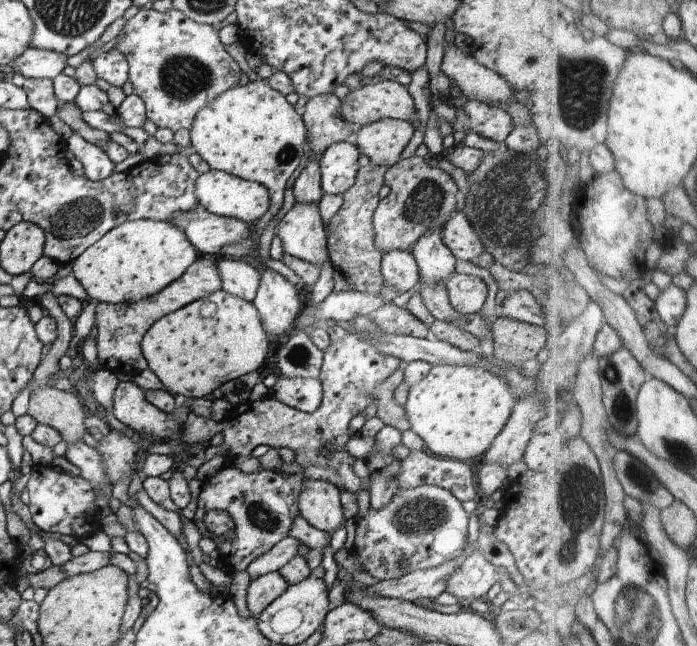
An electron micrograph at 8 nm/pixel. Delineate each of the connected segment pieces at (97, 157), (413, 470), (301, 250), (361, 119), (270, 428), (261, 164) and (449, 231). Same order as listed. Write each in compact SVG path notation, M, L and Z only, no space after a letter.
M78 133L66 142L67 149L82 163L87 180L102 181L115 174L114 162L98 146L86 142Z
M410 451L410 455L399 462L399 489L433 485L448 490L457 500L478 500L474 472L468 464L457 459L437 458L423 451Z
M319 202L298 205L282 218L276 238L282 241L284 254L321 268L331 263L327 237L319 214Z
M380 81L378 84L364 84L357 90L351 90L346 100L343 100L342 113L350 123L357 125L369 124L383 119L399 119L410 121L417 113L416 104L410 92L395 81Z
M330 323L325 327L331 344L323 352L319 377L323 387L320 407L314 413L304 413L285 406L271 396L259 402L247 401L234 406L225 418L226 422L222 422L224 426L220 426L224 442L206 449L202 454L206 461L216 456L225 457L229 462L238 456L248 457L261 445L275 449L286 447L294 452L295 462L304 466L306 476L322 476L322 467L326 468L326 462L332 457L323 453L344 452L350 439L350 421L374 403L370 394L397 370L400 361L382 355L373 346L373 341L348 332L343 324Z
M262 78L228 90L214 103L198 112L190 140L196 153L211 170L223 171L243 180L262 184L269 193L267 212L258 220L251 238L259 240L264 229L284 204L285 187L290 176L308 159L308 130L303 117L286 98Z
M460 209L445 222L441 230L444 245L458 260L471 261L483 252L484 246Z

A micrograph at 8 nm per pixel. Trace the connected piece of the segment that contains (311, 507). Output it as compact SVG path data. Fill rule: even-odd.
M303 477L303 490L299 497L299 510L303 520L313 528L332 535L346 518L342 512L341 492L336 484Z

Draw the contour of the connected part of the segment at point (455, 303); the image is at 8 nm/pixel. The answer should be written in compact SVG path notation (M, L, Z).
M454 274L445 283L450 305L462 315L479 313L489 294L486 284L476 276Z

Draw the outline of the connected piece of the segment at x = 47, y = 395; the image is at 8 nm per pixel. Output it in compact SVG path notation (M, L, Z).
M45 385L32 393L27 414L38 423L54 428L68 445L80 443L84 434L89 433L84 425L87 409L74 394L54 387Z

